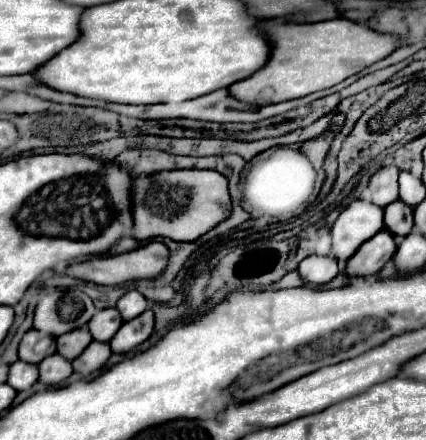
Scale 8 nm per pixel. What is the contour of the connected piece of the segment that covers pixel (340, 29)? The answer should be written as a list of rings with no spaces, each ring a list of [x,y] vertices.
[[[273,18],[261,22],[261,30],[271,42],[271,58],[265,68],[261,68],[251,78],[235,82],[229,92],[243,102],[265,106],[285,100],[303,98],[311,92],[331,88],[345,78],[359,74],[367,66],[387,58],[399,48],[395,34],[383,34],[369,30],[363,22],[353,22],[347,18],[335,18],[315,24],[287,22],[283,18]]]

